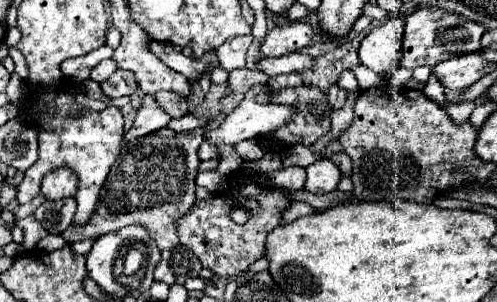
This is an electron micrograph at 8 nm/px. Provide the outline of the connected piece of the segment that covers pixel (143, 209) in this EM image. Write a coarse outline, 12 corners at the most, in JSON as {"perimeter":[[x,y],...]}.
{"perimeter":[[204,128],[126,144],[72,244],[142,226],[160,252],[196,202]]}

